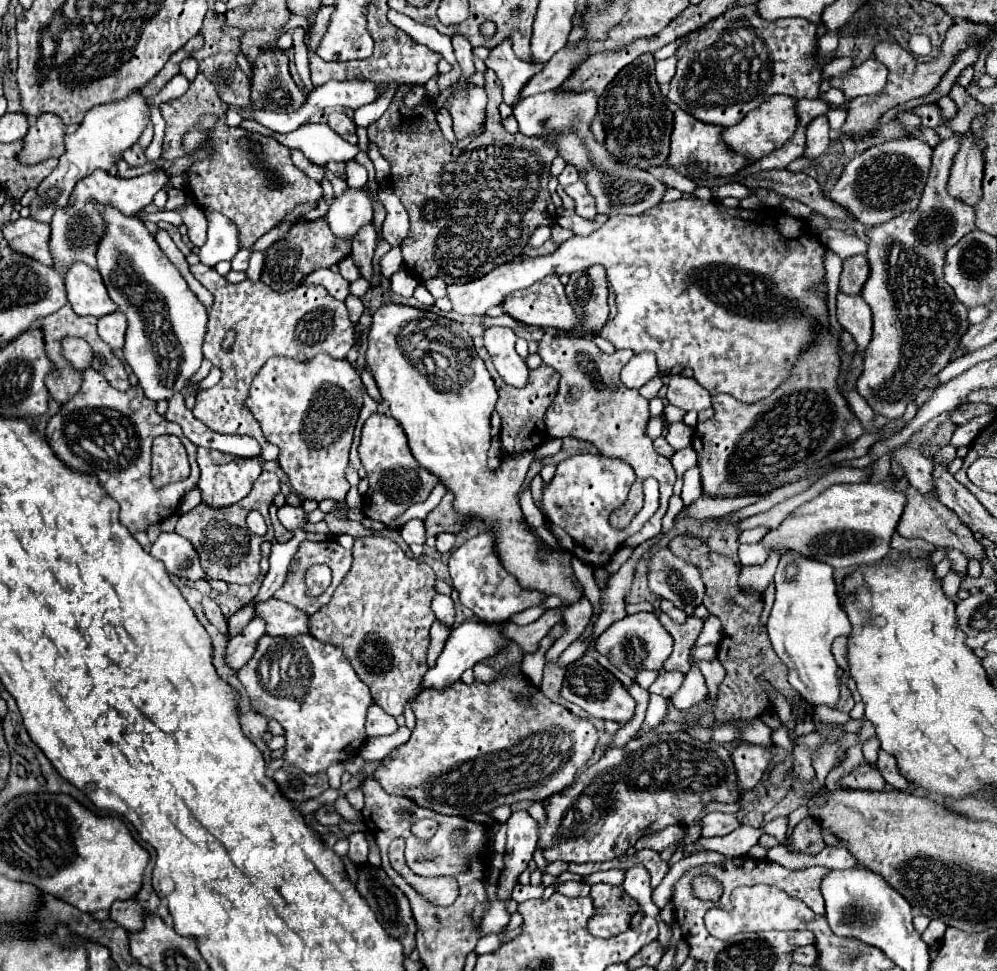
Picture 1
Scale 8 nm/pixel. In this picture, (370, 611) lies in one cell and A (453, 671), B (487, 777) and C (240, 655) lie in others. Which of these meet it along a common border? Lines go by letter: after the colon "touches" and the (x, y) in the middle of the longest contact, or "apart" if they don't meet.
A: touches (421, 677)
B: touches (415, 696)
C: apart

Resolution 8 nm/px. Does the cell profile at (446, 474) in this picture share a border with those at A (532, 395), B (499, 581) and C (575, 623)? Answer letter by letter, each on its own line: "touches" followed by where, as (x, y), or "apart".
A: touches (490, 376)
B: touches (506, 568)
C: touches (577, 601)

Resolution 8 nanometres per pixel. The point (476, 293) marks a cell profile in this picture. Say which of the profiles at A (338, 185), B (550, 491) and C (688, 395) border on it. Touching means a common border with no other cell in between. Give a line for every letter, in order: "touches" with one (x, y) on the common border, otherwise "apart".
A: apart
B: apart
C: touches (703, 386)

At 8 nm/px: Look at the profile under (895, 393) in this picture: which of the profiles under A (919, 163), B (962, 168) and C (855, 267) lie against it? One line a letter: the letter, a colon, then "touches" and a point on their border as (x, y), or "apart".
A: touches (919, 199)
B: touches (949, 177)
C: touches (867, 275)

